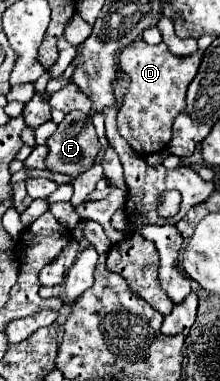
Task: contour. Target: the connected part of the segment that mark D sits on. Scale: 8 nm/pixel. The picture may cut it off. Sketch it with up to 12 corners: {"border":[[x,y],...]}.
{"border":[[138,39],[118,61],[130,89],[118,131],[136,153],[158,153],[200,53],[172,57]]}

